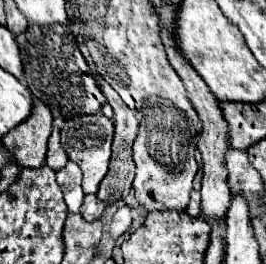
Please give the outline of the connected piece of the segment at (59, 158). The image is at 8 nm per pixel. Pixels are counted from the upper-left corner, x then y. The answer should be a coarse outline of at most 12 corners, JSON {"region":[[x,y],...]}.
{"region":[[58,130],[48,140],[46,164],[60,170],[68,156],[60,146]]}

